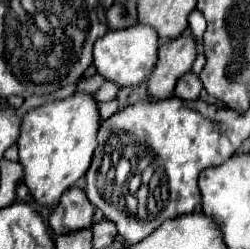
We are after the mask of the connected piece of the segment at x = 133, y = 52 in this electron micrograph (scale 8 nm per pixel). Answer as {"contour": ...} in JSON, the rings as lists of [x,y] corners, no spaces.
{"contour":[[[135,24],[123,30],[109,30],[103,38],[99,38],[93,48],[93,64],[97,66],[97,72],[105,80],[113,80],[119,86],[137,86],[151,76],[157,64],[157,52],[159,52],[157,32],[153,32],[153,28],[149,28],[147,24]]]}

